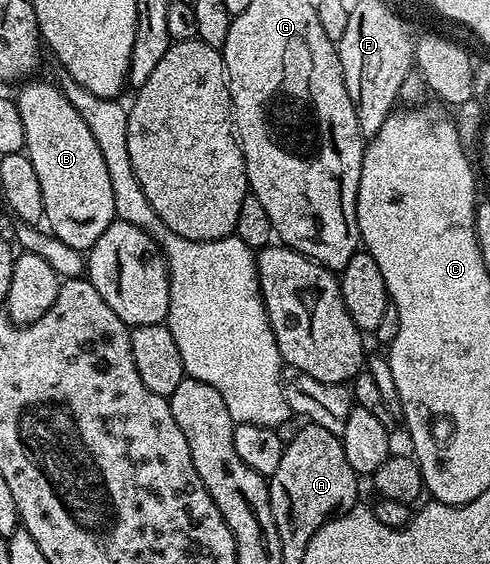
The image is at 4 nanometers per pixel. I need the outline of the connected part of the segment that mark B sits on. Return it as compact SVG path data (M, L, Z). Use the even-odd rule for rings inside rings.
M27 79L19 87L23 88L16 93L16 99L20 118L24 118L24 151L36 169L40 194L44 194L44 220L60 242L89 250L116 219L108 166L104 166L104 154L92 138L88 122L76 114L76 106L68 102L66 93L57 83L34 79Z

